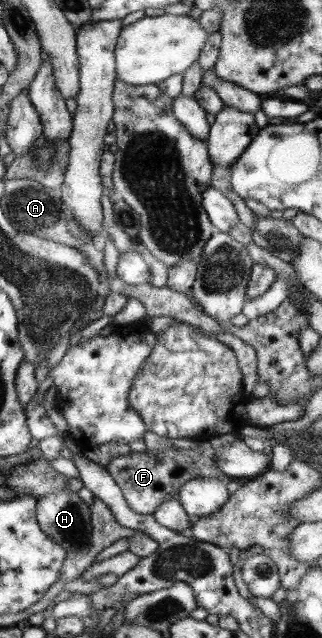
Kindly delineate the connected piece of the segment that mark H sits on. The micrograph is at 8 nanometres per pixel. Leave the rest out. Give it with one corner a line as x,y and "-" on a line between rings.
57,491
36,499
39,529
65,551
86,548
91,533
88,508
75,492

